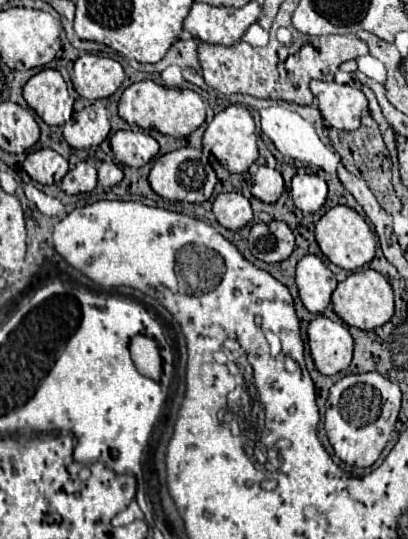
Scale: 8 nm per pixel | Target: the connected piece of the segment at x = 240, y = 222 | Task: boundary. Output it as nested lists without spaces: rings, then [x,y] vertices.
[[[239,192],[219,194],[213,202],[213,214],[217,222],[229,230],[239,230],[253,218],[251,202]]]

